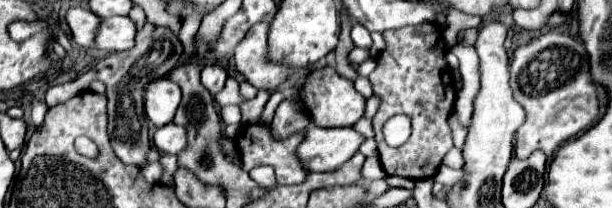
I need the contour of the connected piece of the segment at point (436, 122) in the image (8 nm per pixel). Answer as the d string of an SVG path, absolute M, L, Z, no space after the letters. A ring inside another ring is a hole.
M425 22L419 26L387 30L383 32L383 38L385 48L377 56L377 68L369 74L373 94L381 100L379 110L373 118L373 130L383 170L389 176L403 176L411 180L431 178L437 172L443 156L453 148L447 118L453 110L457 94L445 60L445 46L441 42L443 36L439 24ZM395 114L407 114L413 120L413 134L399 148L387 146L381 134L385 120Z

